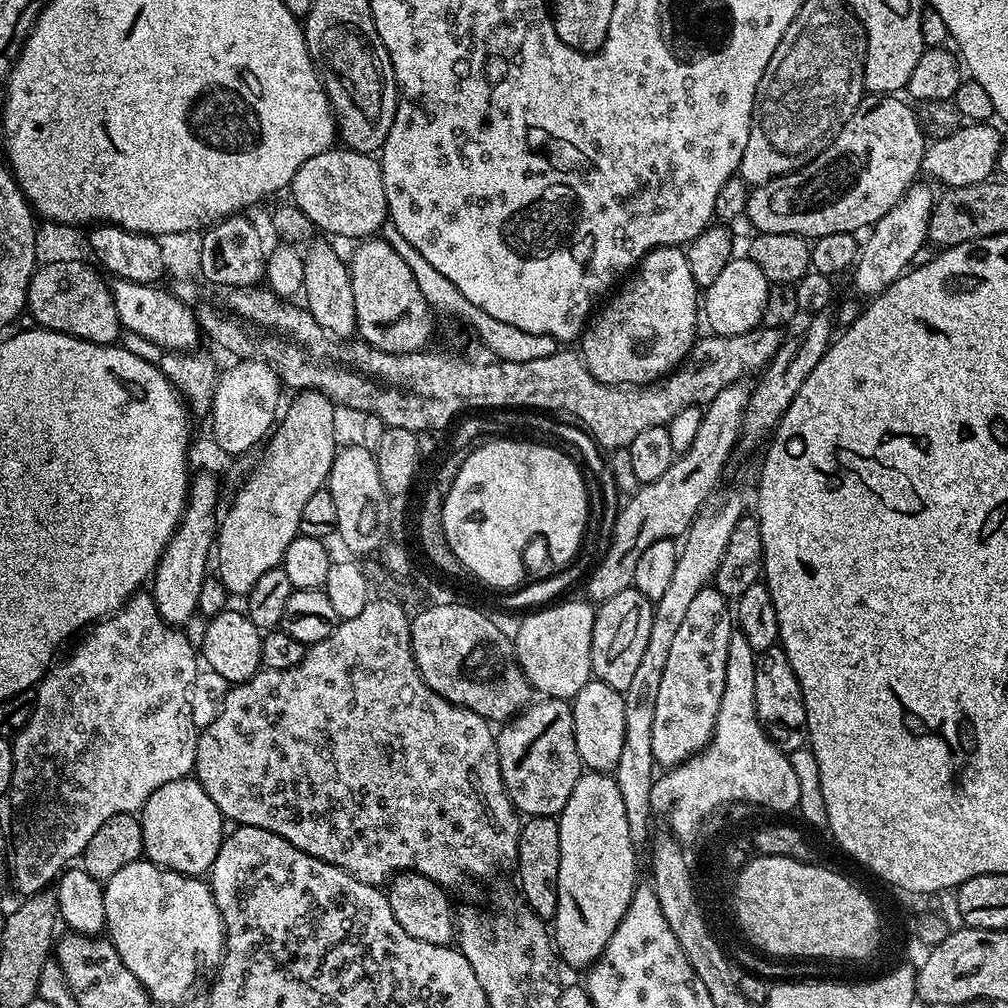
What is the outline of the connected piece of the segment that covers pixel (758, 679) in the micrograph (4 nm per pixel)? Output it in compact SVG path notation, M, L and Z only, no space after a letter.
M779 646L768 648L757 655L754 670L754 702L760 725L764 727L768 738L774 741L785 754L791 754L805 747L808 723L802 690L790 666L790 658L786 658L784 649Z

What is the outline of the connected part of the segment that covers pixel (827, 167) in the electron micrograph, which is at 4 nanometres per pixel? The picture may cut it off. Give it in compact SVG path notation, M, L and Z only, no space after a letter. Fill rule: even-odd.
M884 94L877 99L880 100L877 104L872 104L869 108L867 106L857 108L856 113L846 122L846 126L842 126L842 130L836 135L836 140L830 146L826 146L826 150L822 150L822 154L818 154L818 158L814 158L806 166L795 168L793 172L786 172L783 176L776 176L770 182L755 185L749 191L746 209L746 215L752 223L753 229L757 233L794 234L805 238L815 238L826 234L842 234L843 232L856 234L859 233L859 228L864 228L863 230L871 229L872 225L880 221L904 197L904 193L912 187L914 181L919 177L916 175L921 175L922 172L926 137L920 131L920 124L916 120L915 111L911 107L908 109L900 99L901 97L896 94Z

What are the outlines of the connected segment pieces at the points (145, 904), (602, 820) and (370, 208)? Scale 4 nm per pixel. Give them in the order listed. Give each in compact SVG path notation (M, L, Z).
M147 858L122 866L118 874L103 881L106 918L104 926L107 939L118 950L118 958L138 978L149 997L160 1004L176 1004L189 995L196 975L203 968L219 965L224 954L224 920L212 897L212 889L203 879L184 876L181 872L170 872L152 863Z
M588 770L581 774L578 782L574 786L574 790L570 794L570 798L566 802L566 806L561 810L558 819L560 822L560 865L558 866L558 906L556 907L554 917L554 925L556 924L556 932L554 928L554 948L563 963L565 960L570 967L584 970L595 964L604 955L604 951L614 934L614 930L618 930L618 922L622 922L622 918L630 906L633 895L637 891L636 852L638 852L638 848L630 838L630 826L626 826L626 805L622 803L622 794L618 794L615 775L607 772L593 772Z
M333 146L314 158L306 158L290 185L291 203L310 218L313 229L349 236L352 242L372 238L388 220L388 203L380 161L375 155Z

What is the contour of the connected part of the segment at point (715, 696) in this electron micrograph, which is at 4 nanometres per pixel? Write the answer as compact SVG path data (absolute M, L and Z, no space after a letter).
M714 586L700 591L690 602L688 613L666 658L666 670L662 670L662 683L658 689L658 706L654 709L654 758L657 765L675 766L700 752L712 738L718 718L718 706L722 702L722 690L726 686L726 650L730 650L730 638L734 631L734 612L729 597Z

